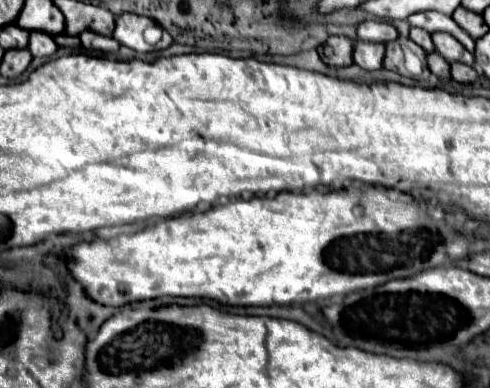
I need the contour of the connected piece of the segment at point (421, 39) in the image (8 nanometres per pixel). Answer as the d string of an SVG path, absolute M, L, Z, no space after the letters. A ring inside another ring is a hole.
M412 28L412 30L410 30L410 38L412 38L418 46L422 46L426 52L432 52L432 50L434 50L434 42L432 42L432 38L430 38L430 34L428 34L426 30L422 30L422 28Z

